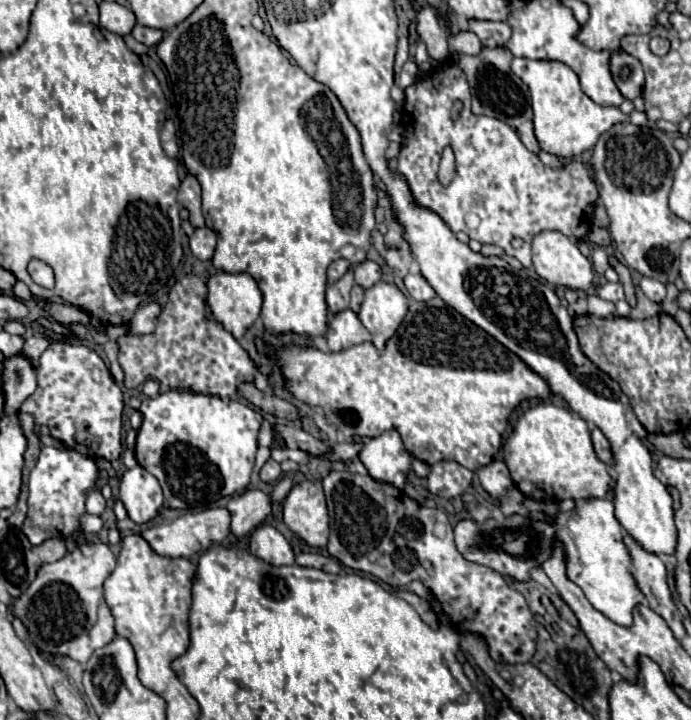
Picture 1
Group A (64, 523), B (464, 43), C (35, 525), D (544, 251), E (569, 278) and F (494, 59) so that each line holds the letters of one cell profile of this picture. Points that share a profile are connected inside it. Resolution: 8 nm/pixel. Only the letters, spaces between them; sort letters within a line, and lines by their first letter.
A C
B
D E
F

